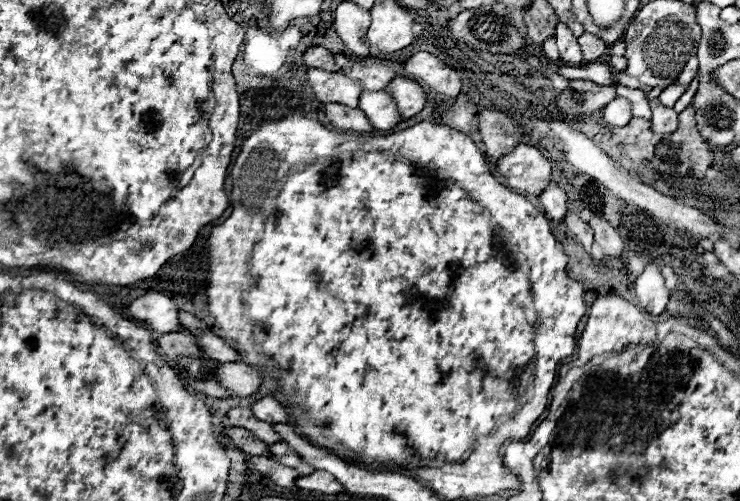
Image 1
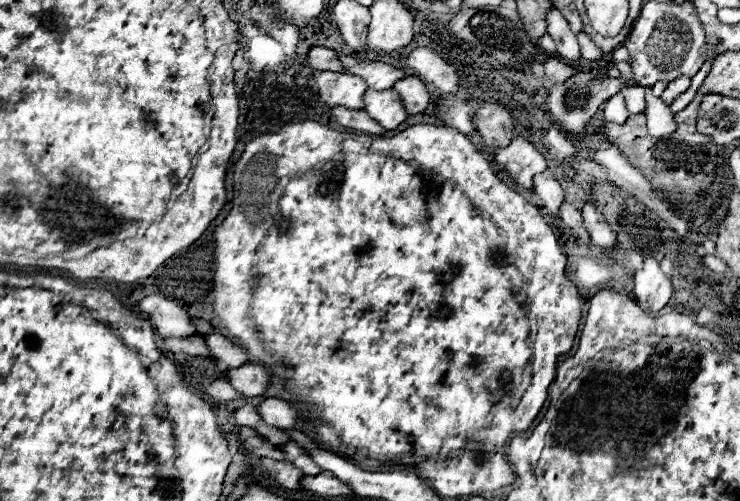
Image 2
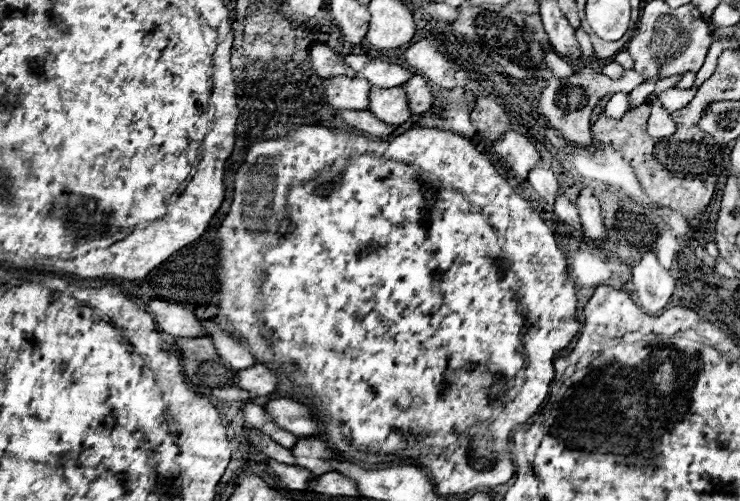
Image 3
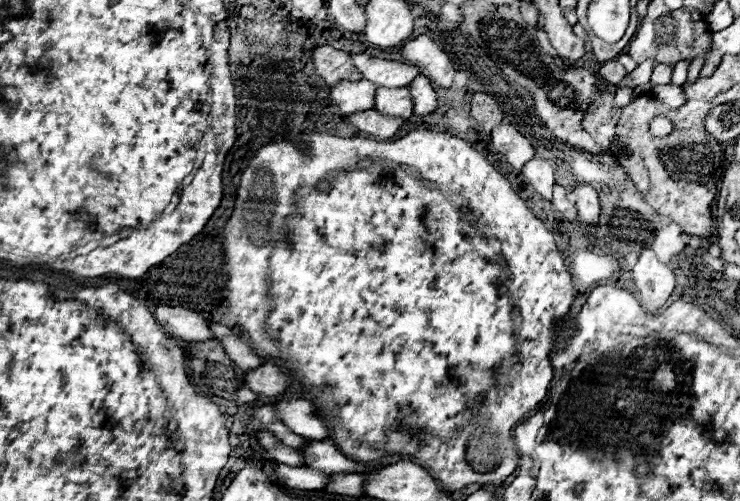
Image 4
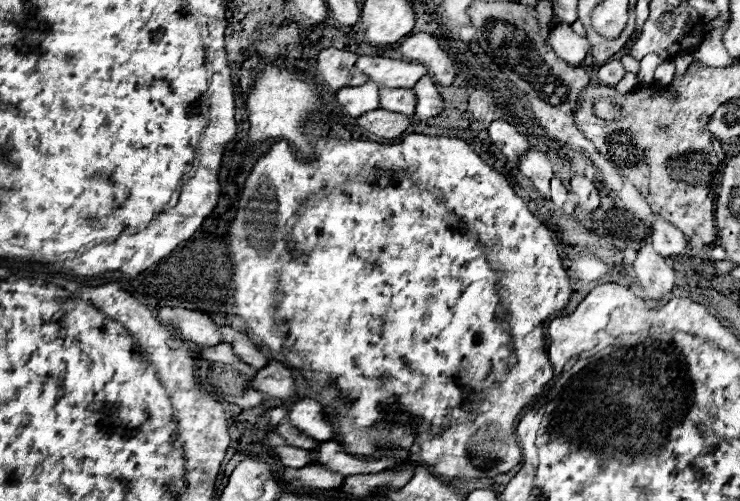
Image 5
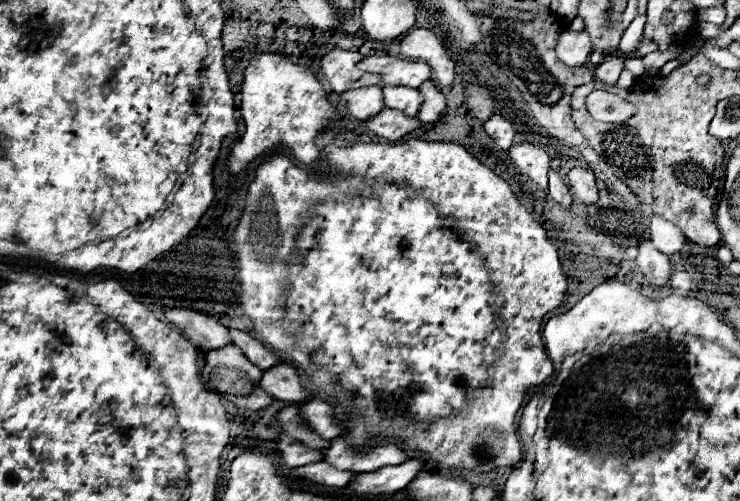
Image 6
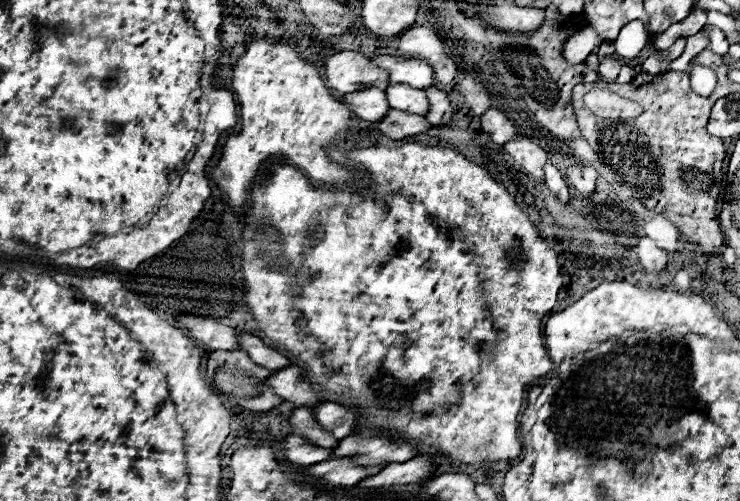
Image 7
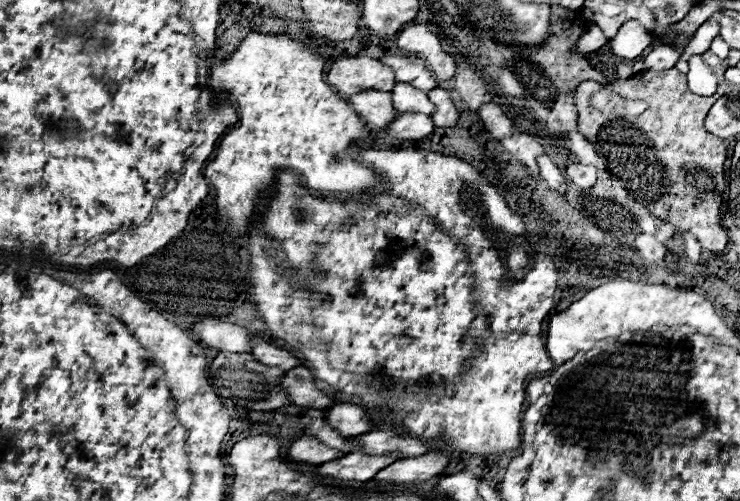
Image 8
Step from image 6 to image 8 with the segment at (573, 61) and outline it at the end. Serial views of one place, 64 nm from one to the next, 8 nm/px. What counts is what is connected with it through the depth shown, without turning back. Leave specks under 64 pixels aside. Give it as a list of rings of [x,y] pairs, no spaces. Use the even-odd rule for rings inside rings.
[[[592,25],[580,36],[580,40],[576,42],[576,48],[572,48],[572,54],[586,56],[586,54],[590,54],[590,52],[600,50],[606,42],[608,42],[608,40],[604,38],[602,30],[600,30],[598,26]]]

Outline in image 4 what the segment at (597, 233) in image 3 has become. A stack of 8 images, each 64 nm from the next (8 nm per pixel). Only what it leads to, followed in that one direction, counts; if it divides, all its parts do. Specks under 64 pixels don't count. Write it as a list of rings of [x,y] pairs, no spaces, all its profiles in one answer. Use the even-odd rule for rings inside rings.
[[[580,184],[574,190],[576,194],[576,208],[578,208],[578,220],[590,224],[592,228],[598,226],[598,218],[600,218],[600,204],[598,204],[598,194],[594,192],[594,188],[590,188],[588,184]]]

